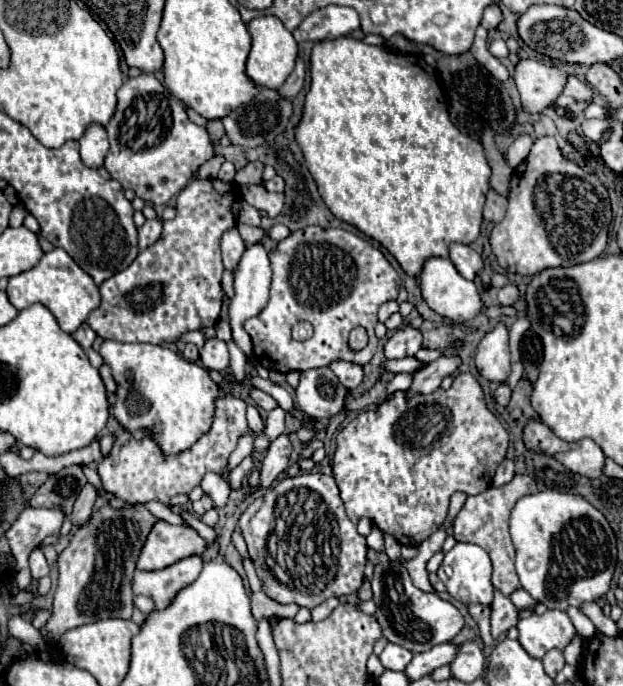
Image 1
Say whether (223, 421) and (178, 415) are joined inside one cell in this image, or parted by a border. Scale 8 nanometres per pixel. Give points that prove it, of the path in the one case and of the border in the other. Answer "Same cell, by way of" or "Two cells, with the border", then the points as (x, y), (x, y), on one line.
Two cells, with the border (168, 454), (177, 454), (185, 451), (185, 449), (189, 449), (205, 433), (209, 432), (213, 424), (215, 403), (217, 397), (220, 397)

